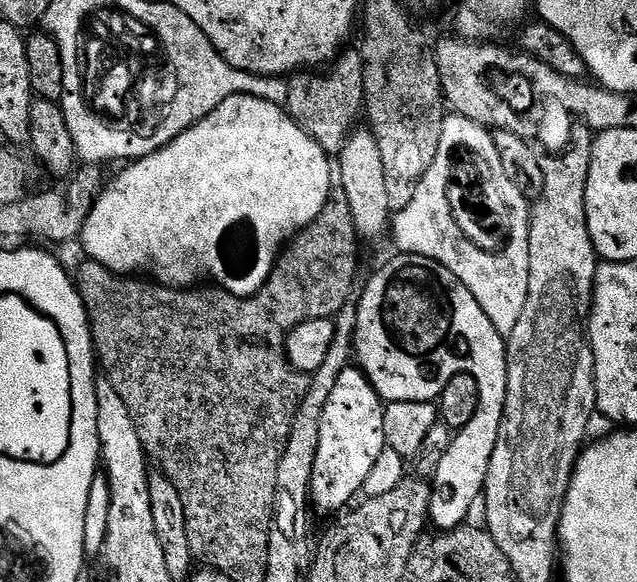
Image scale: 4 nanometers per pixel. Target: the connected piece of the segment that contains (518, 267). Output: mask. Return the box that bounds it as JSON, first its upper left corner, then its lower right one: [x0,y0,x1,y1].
[394,114,530,337]

